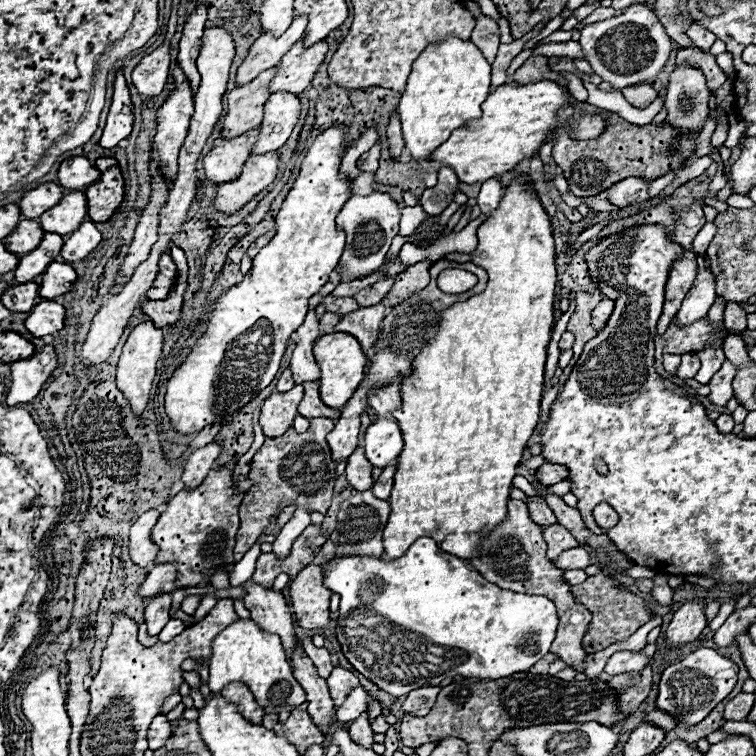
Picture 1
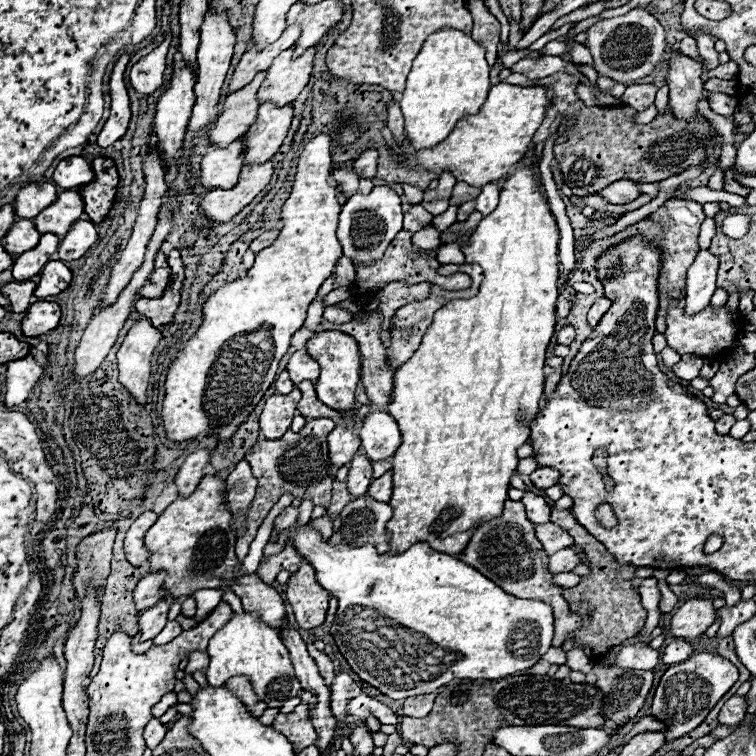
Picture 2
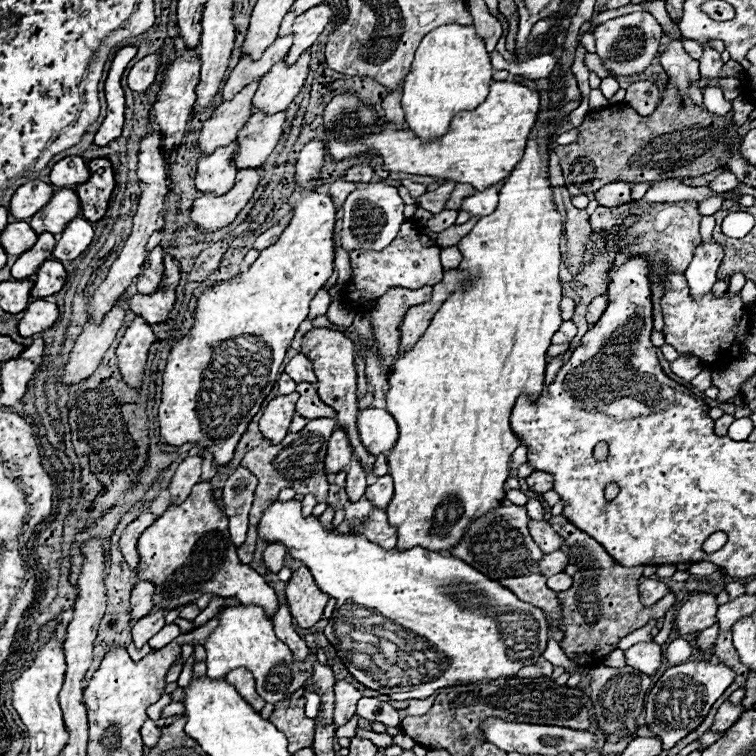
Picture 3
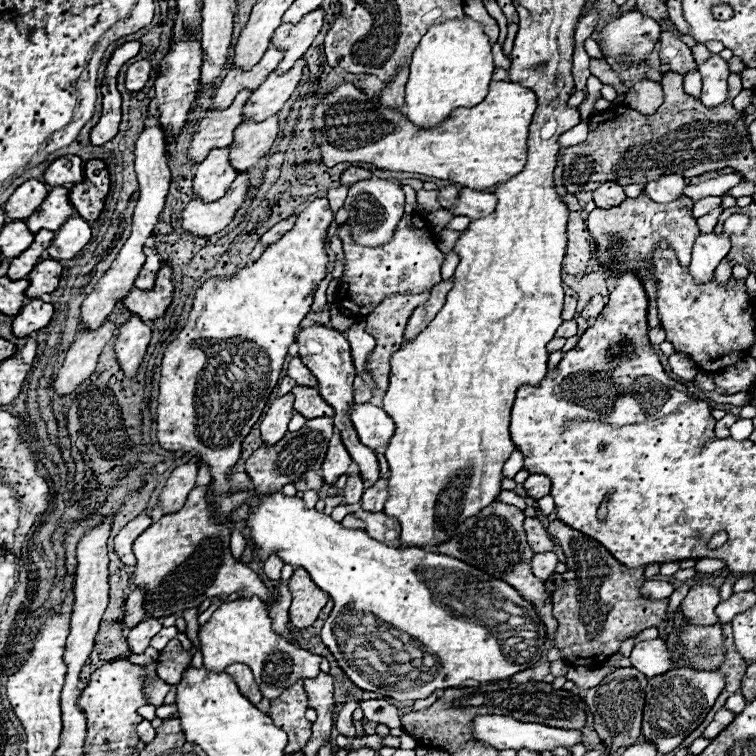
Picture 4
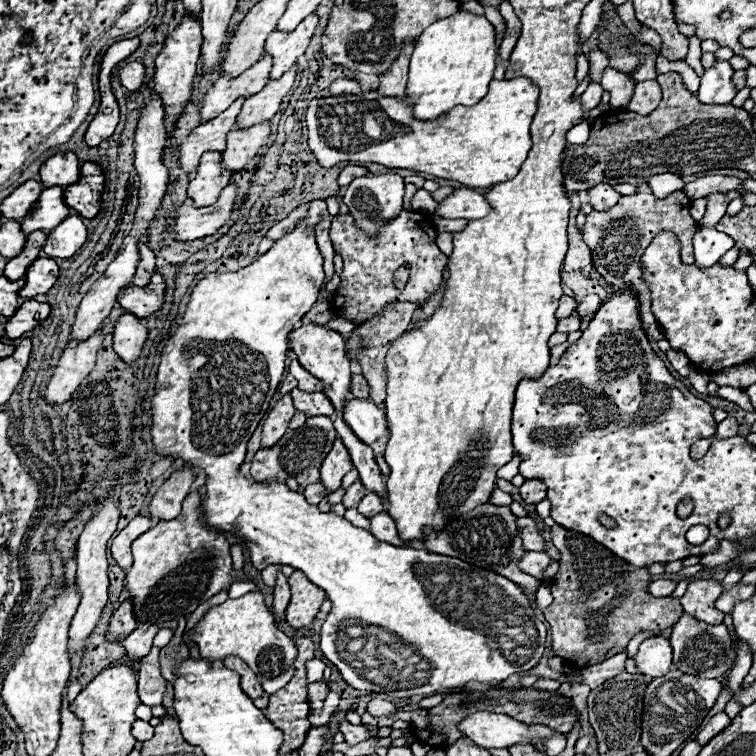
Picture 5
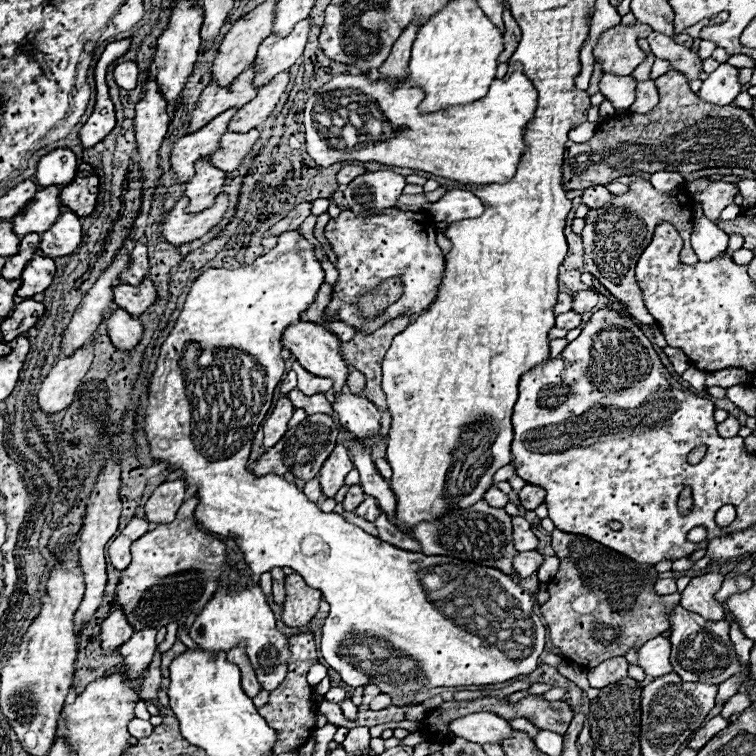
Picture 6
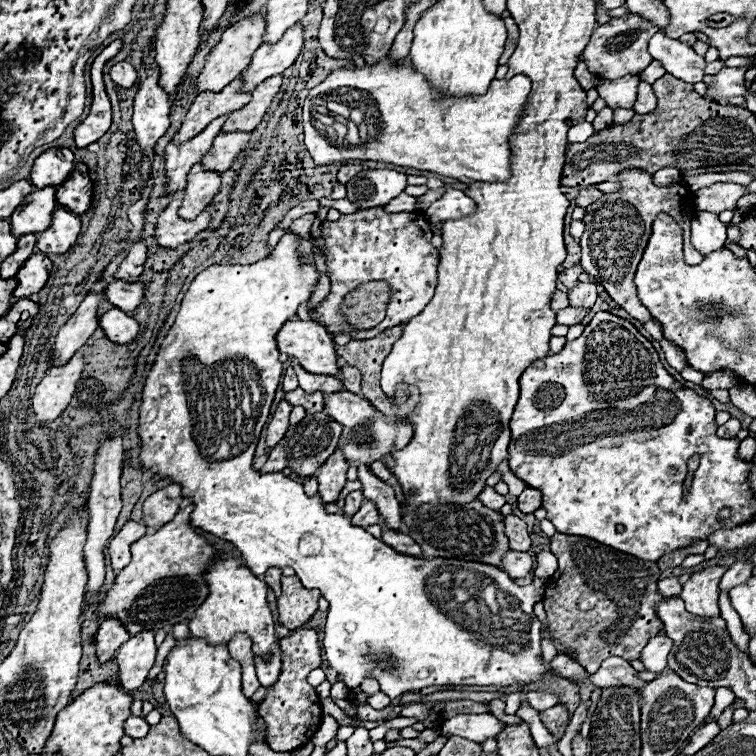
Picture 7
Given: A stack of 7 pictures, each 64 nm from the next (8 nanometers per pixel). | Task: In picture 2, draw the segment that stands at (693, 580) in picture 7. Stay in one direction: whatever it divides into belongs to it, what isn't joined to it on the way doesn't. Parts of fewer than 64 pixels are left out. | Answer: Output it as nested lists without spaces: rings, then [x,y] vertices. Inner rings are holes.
[[[688,600],[684,602],[678,612],[672,616],[670,634],[674,638],[696,638],[716,620],[716,610],[712,608],[712,600]]]

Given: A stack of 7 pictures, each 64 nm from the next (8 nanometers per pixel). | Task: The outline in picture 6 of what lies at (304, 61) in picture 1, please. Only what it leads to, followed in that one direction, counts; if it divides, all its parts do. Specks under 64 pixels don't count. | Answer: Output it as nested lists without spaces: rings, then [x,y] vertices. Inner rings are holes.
[[[282,72],[280,76],[276,76],[272,82],[264,84],[258,92],[258,96],[254,100],[250,100],[248,104],[244,104],[236,116],[232,116],[228,130],[230,132],[248,132],[256,126],[260,126],[276,108],[280,96],[286,92],[286,86],[290,84],[290,74]]]

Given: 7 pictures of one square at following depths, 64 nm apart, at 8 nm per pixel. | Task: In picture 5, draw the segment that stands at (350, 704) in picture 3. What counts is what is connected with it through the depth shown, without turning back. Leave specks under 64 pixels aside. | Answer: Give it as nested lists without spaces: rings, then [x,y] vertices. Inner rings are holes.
[[[346,716],[344,718],[340,718],[340,732],[344,734],[344,738],[346,738],[346,742],[348,744],[358,744],[358,742],[362,742],[362,740],[366,740],[368,738],[368,730],[364,728],[364,726],[354,726],[354,724],[350,724],[348,720],[346,720]]]

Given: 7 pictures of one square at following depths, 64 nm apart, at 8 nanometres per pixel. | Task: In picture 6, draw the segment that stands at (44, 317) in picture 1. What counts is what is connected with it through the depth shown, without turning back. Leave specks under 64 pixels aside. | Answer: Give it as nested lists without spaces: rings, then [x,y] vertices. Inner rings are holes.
[[[24,300],[16,304],[16,308],[12,310],[12,316],[8,316],[8,320],[2,322],[4,340],[14,340],[16,336],[28,332],[38,322],[38,318],[44,314],[44,310],[46,306],[36,300]]]

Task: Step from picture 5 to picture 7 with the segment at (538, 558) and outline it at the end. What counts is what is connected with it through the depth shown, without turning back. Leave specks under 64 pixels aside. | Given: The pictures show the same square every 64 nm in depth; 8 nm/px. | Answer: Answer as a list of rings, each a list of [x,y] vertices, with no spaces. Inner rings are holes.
[[[508,552],[504,556],[504,572],[508,572],[512,578],[524,578],[534,568],[534,556],[530,552]]]

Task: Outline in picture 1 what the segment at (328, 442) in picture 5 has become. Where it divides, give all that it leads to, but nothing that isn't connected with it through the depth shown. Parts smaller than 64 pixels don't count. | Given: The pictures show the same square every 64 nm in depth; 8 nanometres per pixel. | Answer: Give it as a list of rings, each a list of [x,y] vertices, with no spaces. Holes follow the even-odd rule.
[[[312,418],[310,428],[304,434],[298,434],[294,428],[288,428],[278,438],[266,438],[266,442],[260,446],[260,450],[254,454],[250,462],[250,480],[254,486],[246,494],[242,506],[240,506],[240,530],[236,536],[234,546],[234,560],[242,560],[242,556],[250,550],[250,546],[258,540],[260,534],[278,536],[280,526],[276,522],[276,512],[284,510],[286,506],[302,506],[312,514],[320,512],[326,514],[332,490],[336,482],[336,462],[332,460],[330,448],[326,444],[326,434],[334,428],[334,420],[330,418]],[[280,492],[302,492],[296,498],[282,498]]]

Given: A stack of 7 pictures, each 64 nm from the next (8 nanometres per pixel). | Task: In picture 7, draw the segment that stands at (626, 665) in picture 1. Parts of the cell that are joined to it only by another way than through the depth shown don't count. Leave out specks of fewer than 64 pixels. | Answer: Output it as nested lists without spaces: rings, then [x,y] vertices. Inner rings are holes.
[[[664,634],[654,636],[654,638],[644,646],[642,656],[640,656],[642,664],[646,666],[646,670],[648,670],[648,672],[654,672],[654,674],[664,672],[664,670],[668,668],[666,658],[668,658],[668,654],[670,654],[670,648],[672,648],[672,640],[670,640],[668,636],[664,636]]]

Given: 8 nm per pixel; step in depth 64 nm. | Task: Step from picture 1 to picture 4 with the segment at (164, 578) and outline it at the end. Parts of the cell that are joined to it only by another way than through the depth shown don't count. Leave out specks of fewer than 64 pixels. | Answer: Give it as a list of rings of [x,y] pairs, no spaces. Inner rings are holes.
[[[134,588],[124,604],[124,626],[134,628],[144,618],[144,598],[146,588]]]

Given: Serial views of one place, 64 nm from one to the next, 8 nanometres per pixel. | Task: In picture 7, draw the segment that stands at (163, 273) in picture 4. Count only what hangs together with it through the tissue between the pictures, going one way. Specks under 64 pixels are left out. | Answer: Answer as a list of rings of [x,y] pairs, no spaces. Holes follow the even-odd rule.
[[[116,280],[116,282],[108,284],[108,288],[106,288],[106,300],[114,308],[120,308],[124,312],[134,312],[144,302],[144,296],[146,296],[144,282],[128,284],[124,280]]]

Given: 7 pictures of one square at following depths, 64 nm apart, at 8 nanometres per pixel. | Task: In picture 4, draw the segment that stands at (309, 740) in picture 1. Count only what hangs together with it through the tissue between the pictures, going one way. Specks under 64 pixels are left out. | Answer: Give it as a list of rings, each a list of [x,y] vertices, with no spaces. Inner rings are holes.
[[[302,682],[292,686],[288,692],[282,692],[276,700],[270,700],[270,712],[268,716],[274,720],[274,724],[288,734],[288,746],[284,752],[300,752],[306,742],[310,740],[310,728],[312,722],[304,718],[304,712],[308,708],[308,694],[302,688]]]

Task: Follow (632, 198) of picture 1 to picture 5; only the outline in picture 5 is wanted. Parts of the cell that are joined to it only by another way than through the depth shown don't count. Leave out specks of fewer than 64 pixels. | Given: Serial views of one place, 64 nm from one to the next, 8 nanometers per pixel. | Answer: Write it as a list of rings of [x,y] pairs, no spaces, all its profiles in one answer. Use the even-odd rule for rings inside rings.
[[[598,184],[596,188],[590,188],[590,204],[596,210],[604,210],[610,208],[612,204],[616,204],[620,200],[620,194],[614,190],[614,186],[610,184]]]

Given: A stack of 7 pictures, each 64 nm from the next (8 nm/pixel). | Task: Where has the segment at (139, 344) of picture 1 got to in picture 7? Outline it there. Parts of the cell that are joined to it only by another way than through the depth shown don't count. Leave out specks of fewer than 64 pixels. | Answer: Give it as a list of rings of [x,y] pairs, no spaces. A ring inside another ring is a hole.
[[[112,308],[100,316],[100,326],[106,336],[116,344],[132,344],[140,332],[140,324],[126,312]]]

